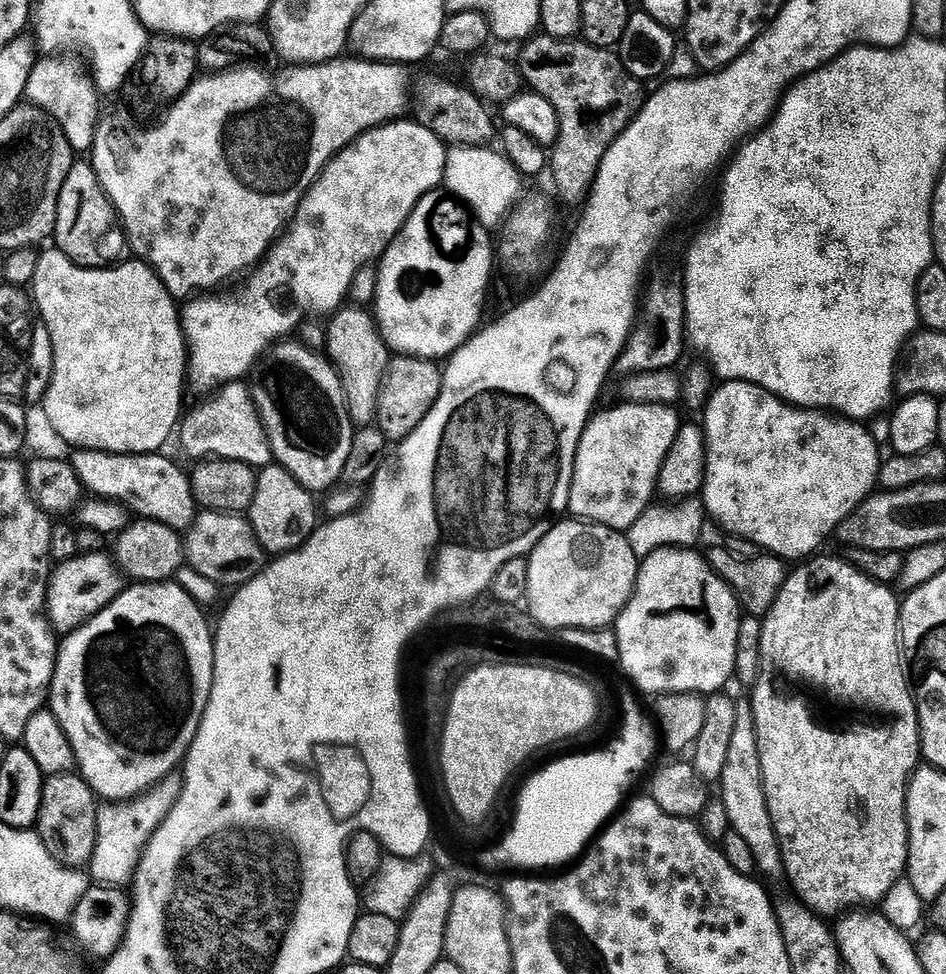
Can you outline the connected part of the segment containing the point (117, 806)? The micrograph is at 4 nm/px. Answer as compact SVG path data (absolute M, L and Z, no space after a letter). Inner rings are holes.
M171 774L127 802L108 802L103 805L104 816L98 813L96 849L90 865L90 872L96 884L128 886L133 883L136 868L144 856L144 848L150 842L150 838L154 838L158 826L162 826L162 822L170 814L177 798L180 797L181 787L181 777Z

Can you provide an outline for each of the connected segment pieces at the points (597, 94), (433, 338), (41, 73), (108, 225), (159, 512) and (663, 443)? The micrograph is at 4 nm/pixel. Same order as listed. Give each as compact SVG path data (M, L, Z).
M537 34L521 48L524 49L520 52L518 67L525 85L546 98L558 114L560 133L550 149L550 173L556 183L556 192L568 204L583 205L592 191L592 184L602 166L602 158L612 143L627 130L628 121L635 118L646 99L645 93L640 93L641 81L630 75L613 49L585 44L580 38L559 40L553 36Z
M444 190L427 192L422 199L414 206L410 218L404 224L404 228L398 233L384 251L384 255L379 257L377 271L376 298L374 301L374 315L376 323L380 325L380 335L384 337L384 343L388 345L393 353L402 356L421 356L423 360L439 361L443 358L451 357L453 352L457 352L467 340L471 340L474 333L481 327L484 316L484 295L488 292L488 283L494 276L494 240L488 237L489 229L476 219L475 215L455 196Z
M48 56L37 59L28 79L27 99L46 110L62 126L73 153L87 153L96 137L96 125L102 119L101 93L96 87L89 65L76 56Z
M73 163L62 186L62 194L58 198L54 244L62 254L66 254L66 258L83 268L107 268L125 255L126 233L120 223L120 215L112 205L112 199L104 193L104 187L98 182L98 174L91 163Z
M80 450L71 457L71 462L89 493L126 502L133 513L166 523L177 530L191 529L196 522L198 505L189 473L183 472L174 461L167 460L164 454Z
M620 402L616 408L597 411L589 419L580 439L574 462L574 478L570 486L568 512L581 520L627 533L628 528L634 526L639 516L653 503L652 495L657 495L659 471L662 470L663 460L674 438L678 437L682 423L682 417L675 410L671 404L661 404L658 408L628 408L624 402Z

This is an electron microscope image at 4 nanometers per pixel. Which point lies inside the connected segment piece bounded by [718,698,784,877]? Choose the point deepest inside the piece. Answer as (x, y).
(741, 788)

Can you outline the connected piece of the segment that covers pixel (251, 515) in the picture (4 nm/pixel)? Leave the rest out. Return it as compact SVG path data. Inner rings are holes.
M273 462L266 468L259 469L256 477L256 489L252 505L248 508L246 516L252 529L256 532L265 552L268 554L283 554L294 552L307 542L308 537L316 531L316 504L313 493L309 492L292 477L291 474ZM276 552L276 553L273 553Z

